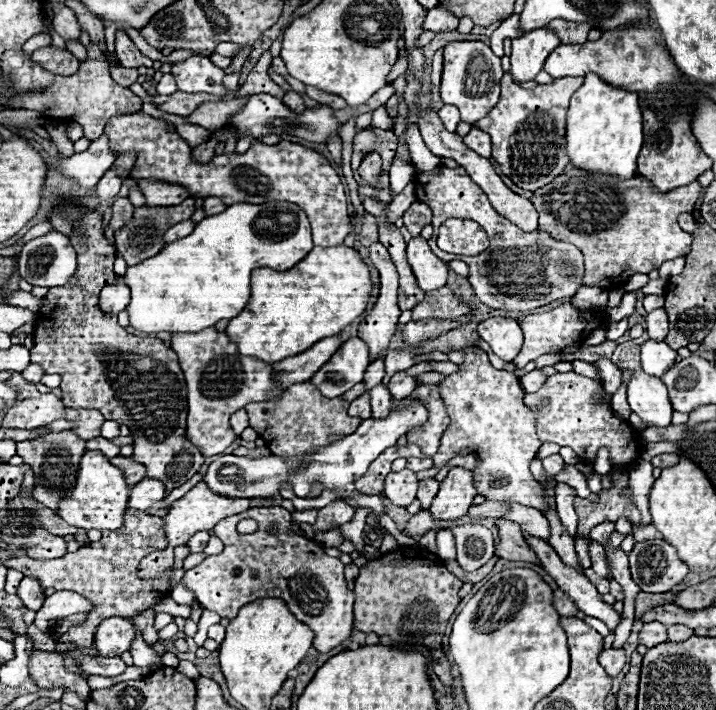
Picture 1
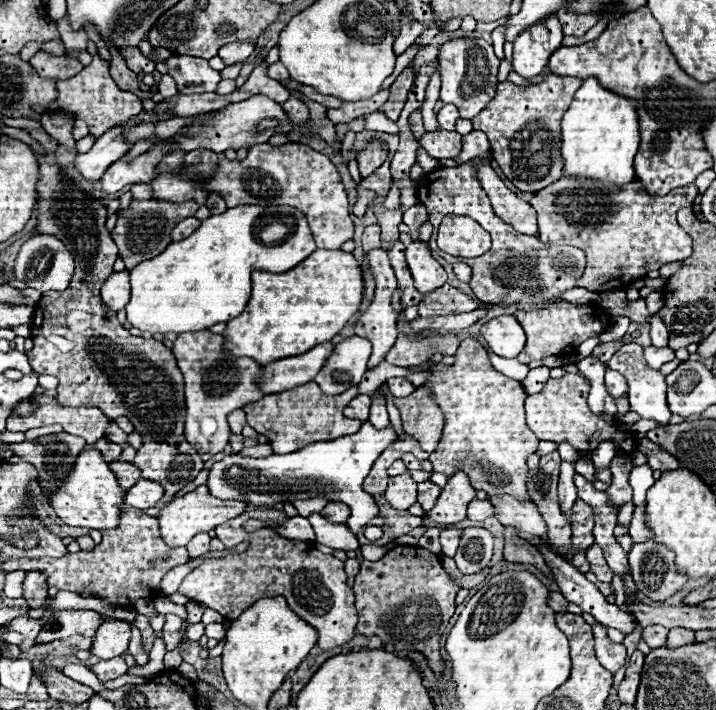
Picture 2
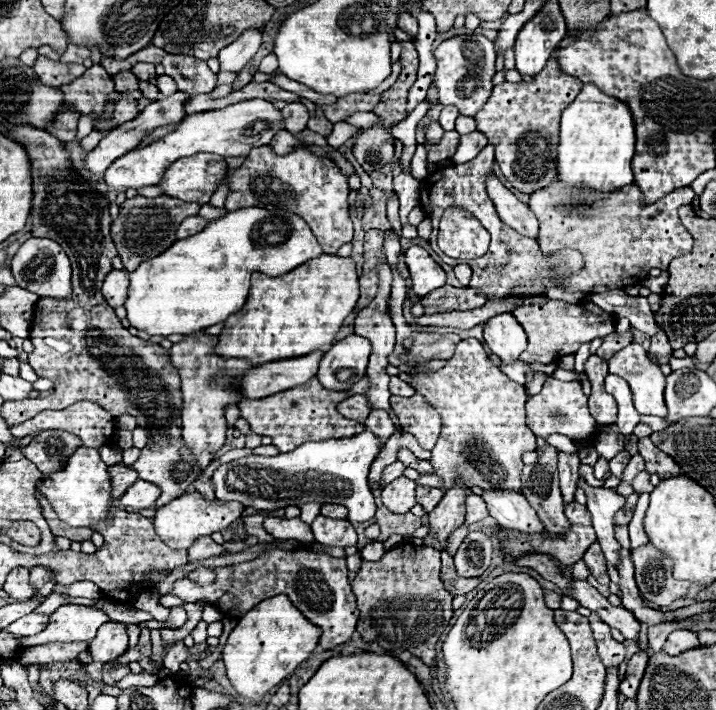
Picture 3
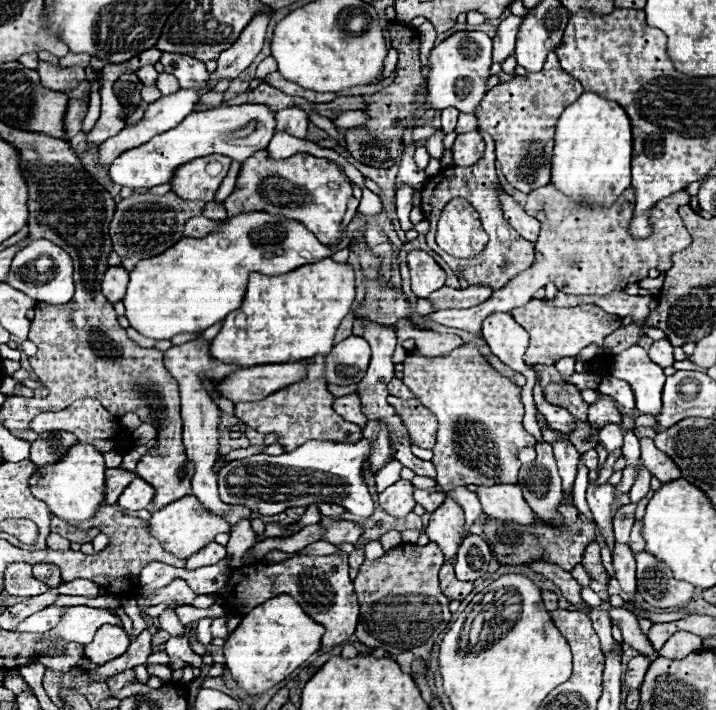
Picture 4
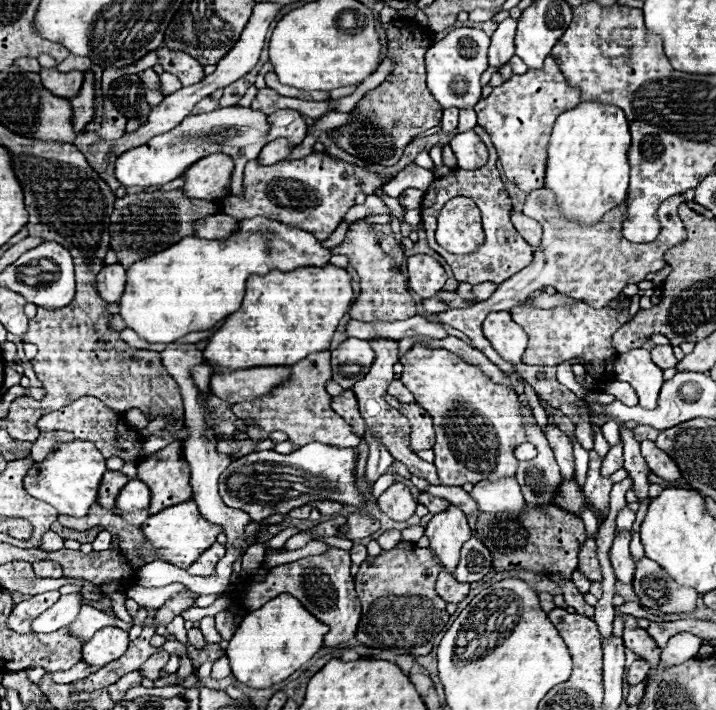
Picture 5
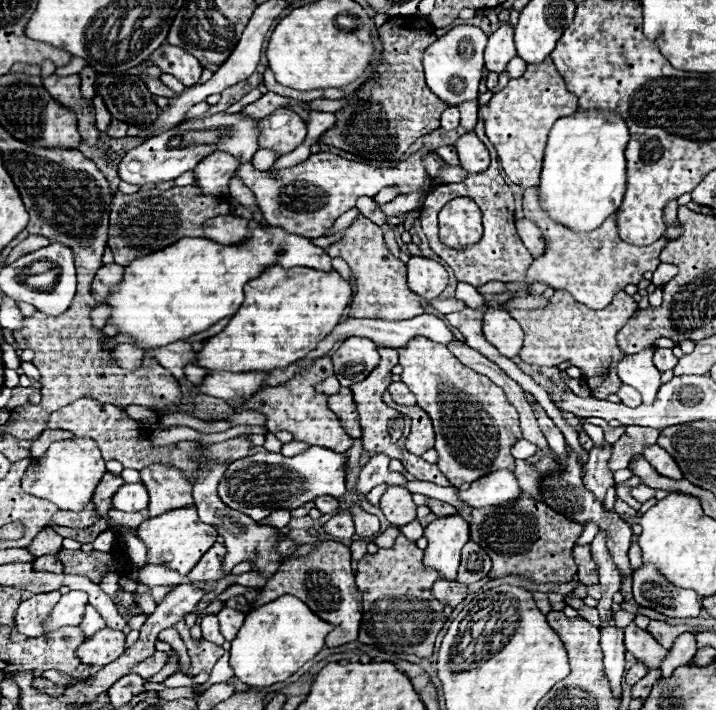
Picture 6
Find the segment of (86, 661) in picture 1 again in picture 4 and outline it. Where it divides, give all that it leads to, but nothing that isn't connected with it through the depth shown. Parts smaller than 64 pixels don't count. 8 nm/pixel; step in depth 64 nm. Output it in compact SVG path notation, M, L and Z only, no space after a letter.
M124 670L124 672L108 678L106 684L108 684L110 690L120 690L120 688L124 688L132 678L134 678L134 672L132 672L132 670Z

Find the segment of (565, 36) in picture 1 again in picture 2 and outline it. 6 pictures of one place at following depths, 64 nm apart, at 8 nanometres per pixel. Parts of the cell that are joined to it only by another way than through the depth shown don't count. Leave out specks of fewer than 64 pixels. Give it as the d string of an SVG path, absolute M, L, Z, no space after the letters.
M560 10L558 20L560 20L560 24L562 24L564 36L582 38L582 36L600 20L600 16L598 16L598 14L582 14L582 16L576 16L576 14L570 14L570 12Z

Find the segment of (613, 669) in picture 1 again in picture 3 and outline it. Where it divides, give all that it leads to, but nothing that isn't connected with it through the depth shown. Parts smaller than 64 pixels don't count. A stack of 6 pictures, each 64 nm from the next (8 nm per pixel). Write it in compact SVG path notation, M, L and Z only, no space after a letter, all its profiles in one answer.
M596 614L590 616L590 626L592 626L594 638L596 638L596 648L598 648L598 656L600 656L602 664L606 668L608 666L620 666L624 662L624 656L626 656L624 644L612 640L610 626L600 622L600 618Z

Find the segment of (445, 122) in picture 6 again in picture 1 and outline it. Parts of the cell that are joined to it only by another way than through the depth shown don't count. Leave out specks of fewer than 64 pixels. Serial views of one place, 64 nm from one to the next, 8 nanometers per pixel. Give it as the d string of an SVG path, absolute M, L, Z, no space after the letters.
M444 104L444 106L438 110L438 114L440 114L440 118L442 118L446 130L456 132L456 126L458 126L458 122L460 122L460 114L458 114L456 106L448 106L448 104Z

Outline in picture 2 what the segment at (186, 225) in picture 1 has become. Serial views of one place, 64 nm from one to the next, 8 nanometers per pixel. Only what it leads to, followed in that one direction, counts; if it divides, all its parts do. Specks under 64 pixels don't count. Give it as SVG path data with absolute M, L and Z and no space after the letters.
M186 218L186 220L182 220L180 224L176 224L174 226L174 230L172 230L172 234L170 234L170 238L172 238L172 242L176 240L182 240L182 238L188 238L194 230L196 230L196 226L200 226L200 220L196 220L196 218Z

